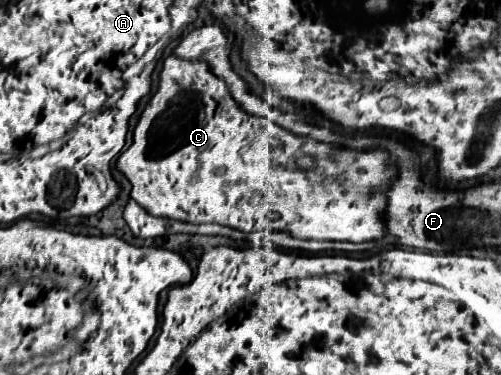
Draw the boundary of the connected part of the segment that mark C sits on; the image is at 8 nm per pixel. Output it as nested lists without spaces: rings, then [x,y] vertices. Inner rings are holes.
[[[169,56],[163,64],[163,70],[159,74],[159,86],[157,92],[151,96],[147,102],[145,110],[141,112],[137,126],[133,130],[133,144],[127,148],[119,160],[117,160],[117,170],[131,182],[131,198],[135,198],[147,212],[159,216],[159,218],[173,218],[173,220],[183,220],[183,222],[193,222],[193,224],[203,224],[203,222],[215,222],[221,226],[229,226],[235,230],[243,232],[255,232],[255,230],[287,230],[293,236],[299,238],[313,238],[313,240],[341,240],[341,242],[367,242],[381,238],[385,234],[383,228],[383,208],[387,204],[385,192],[393,182],[395,168],[389,164],[389,154],[385,150],[373,150],[373,152],[351,152],[343,150],[333,144],[323,144],[315,142],[311,138],[299,138],[293,136],[291,132],[271,124],[265,118],[259,116],[247,116],[235,100],[231,100],[227,86],[217,76],[211,76],[203,64],[187,64],[185,60],[175,60]]]

